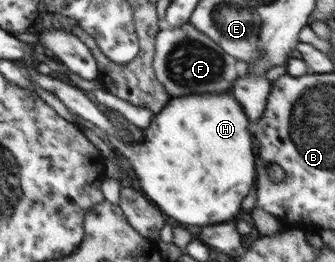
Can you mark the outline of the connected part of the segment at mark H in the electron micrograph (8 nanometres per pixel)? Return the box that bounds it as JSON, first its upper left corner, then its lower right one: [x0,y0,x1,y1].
[106,92,255,227]

